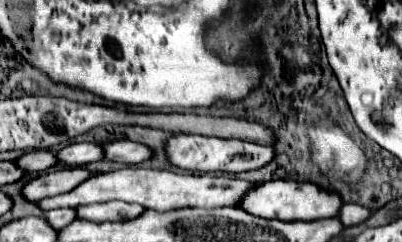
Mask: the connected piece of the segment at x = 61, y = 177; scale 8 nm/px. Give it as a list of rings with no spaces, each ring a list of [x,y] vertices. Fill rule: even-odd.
[[[71,167],[71,169],[63,169],[63,171],[45,173],[45,175],[33,179],[33,181],[29,181],[23,187],[23,195],[29,201],[41,201],[45,197],[63,195],[63,193],[69,193],[71,189],[75,189],[77,185],[81,185],[83,181],[87,181],[93,175],[97,175],[97,173],[93,173],[85,167]]]

